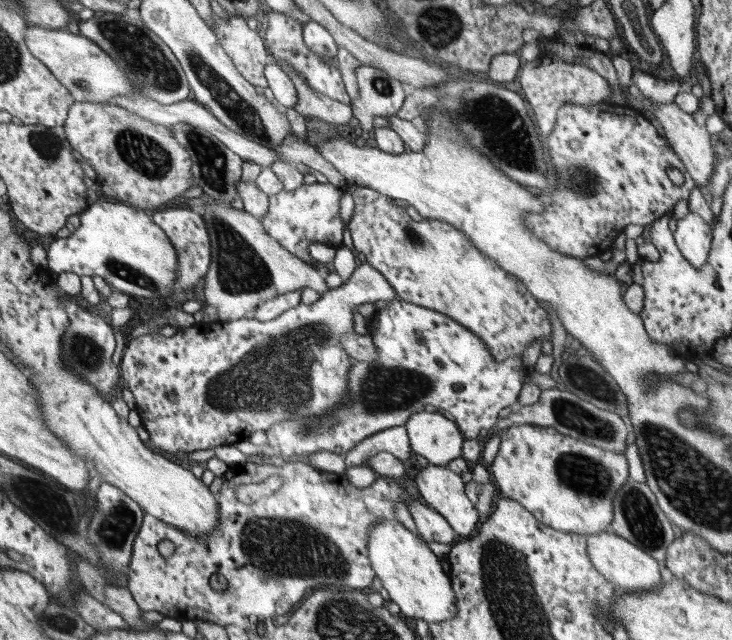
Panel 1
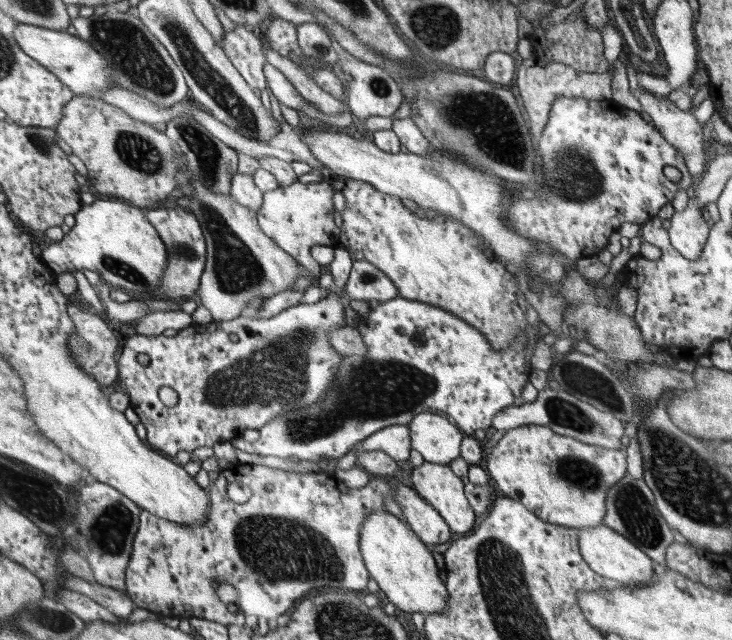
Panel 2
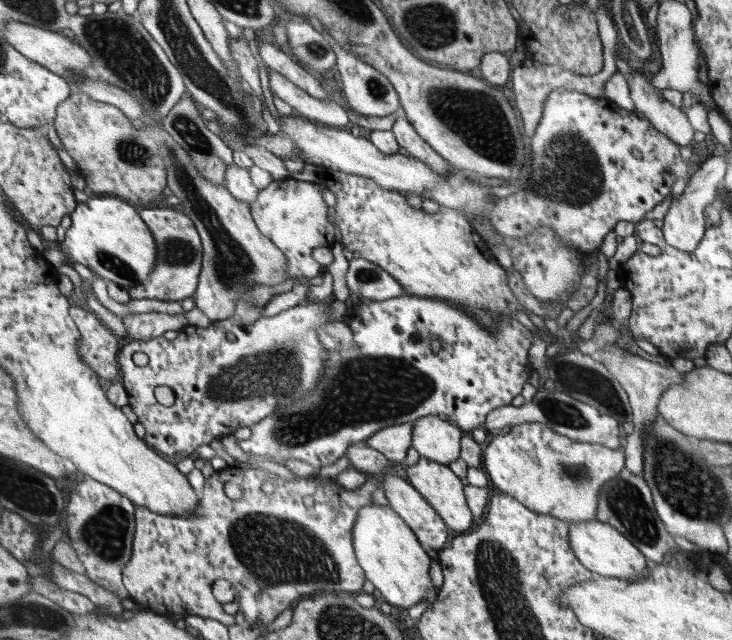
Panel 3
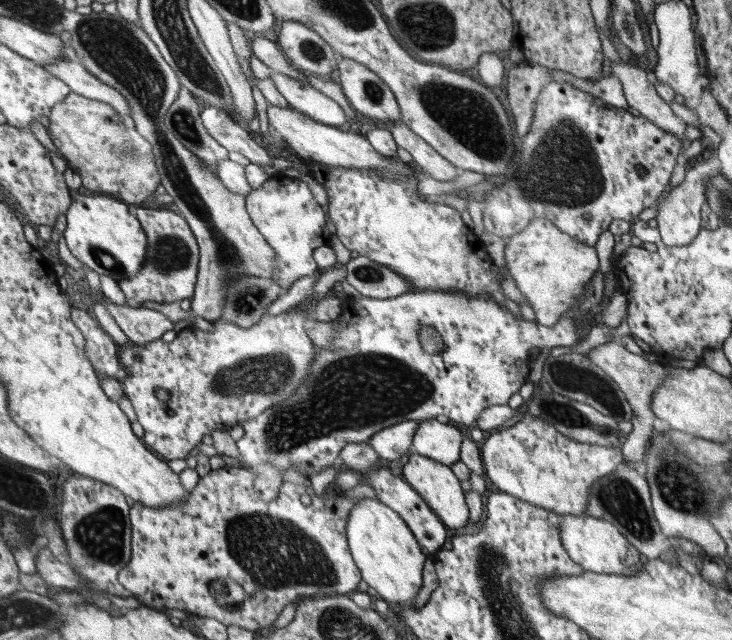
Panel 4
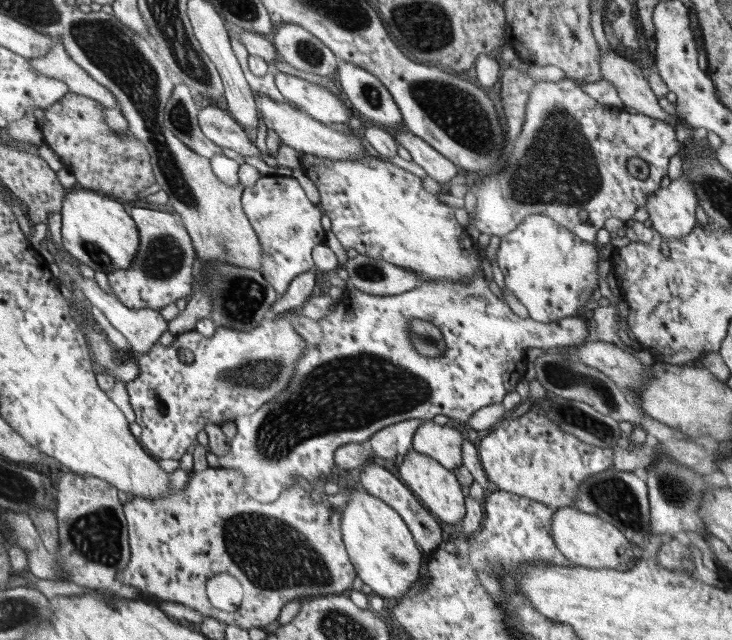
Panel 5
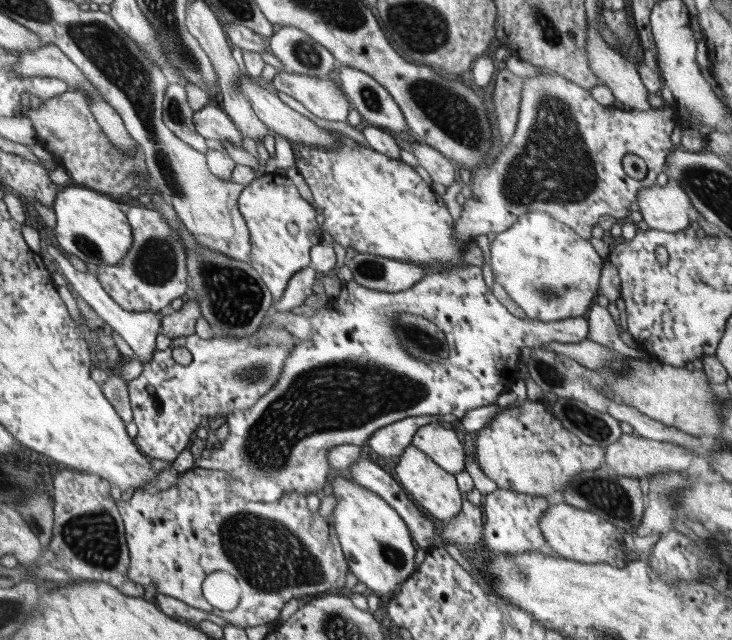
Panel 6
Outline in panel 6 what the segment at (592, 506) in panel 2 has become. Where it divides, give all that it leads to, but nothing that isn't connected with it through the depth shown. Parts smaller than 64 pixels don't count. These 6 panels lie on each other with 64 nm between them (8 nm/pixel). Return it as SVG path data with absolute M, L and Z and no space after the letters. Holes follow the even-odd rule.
M522 401L502 408L492 423L477 432L474 456L480 469L499 488L532 496L563 494L569 482L584 471L598 470L604 465L606 450L584 444L550 412L545 401Z

